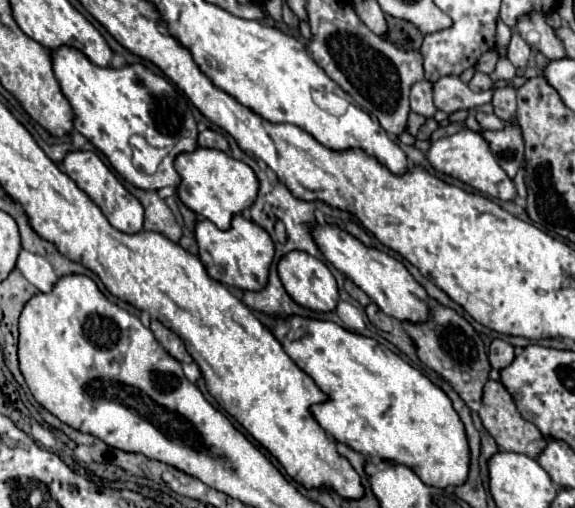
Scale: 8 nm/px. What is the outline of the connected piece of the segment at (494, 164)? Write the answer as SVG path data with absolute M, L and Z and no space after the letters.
M462 129L450 137L442 137L438 141L432 143L432 147L428 149L428 161L432 163L432 167L440 173L452 175L464 183L470 183L474 189L498 197L502 201L510 201L516 195L514 183L508 179L508 175L502 171L502 167L498 165L498 161L494 159L494 155L490 155L490 145L486 143L486 139L482 139L480 133L472 131L472 129Z

